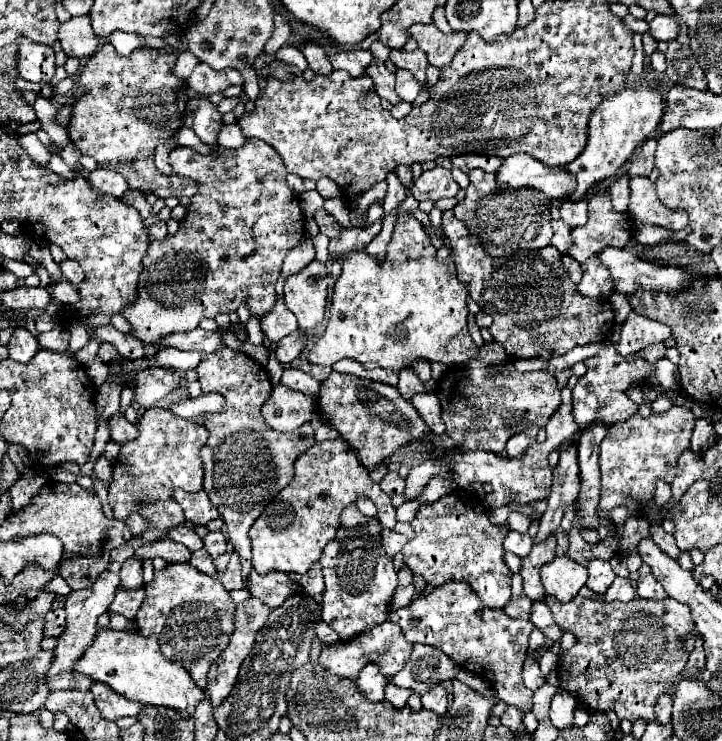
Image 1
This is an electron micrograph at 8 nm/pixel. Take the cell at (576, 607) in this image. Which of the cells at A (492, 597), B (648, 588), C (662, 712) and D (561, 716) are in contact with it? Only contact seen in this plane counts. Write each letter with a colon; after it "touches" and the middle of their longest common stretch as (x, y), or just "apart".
A: apart
B: touches (651, 599)
C: touches (655, 704)
D: touches (569, 694)

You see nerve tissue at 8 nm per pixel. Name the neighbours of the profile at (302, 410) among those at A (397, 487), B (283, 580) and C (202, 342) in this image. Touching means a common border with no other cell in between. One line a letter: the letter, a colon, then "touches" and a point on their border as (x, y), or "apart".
A: apart
B: apart
C: apart

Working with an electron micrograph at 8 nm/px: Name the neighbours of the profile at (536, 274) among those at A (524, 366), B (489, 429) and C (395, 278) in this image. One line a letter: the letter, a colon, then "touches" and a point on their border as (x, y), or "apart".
A: touches (532, 357)
B: touches (504, 349)
C: touches (458, 278)

